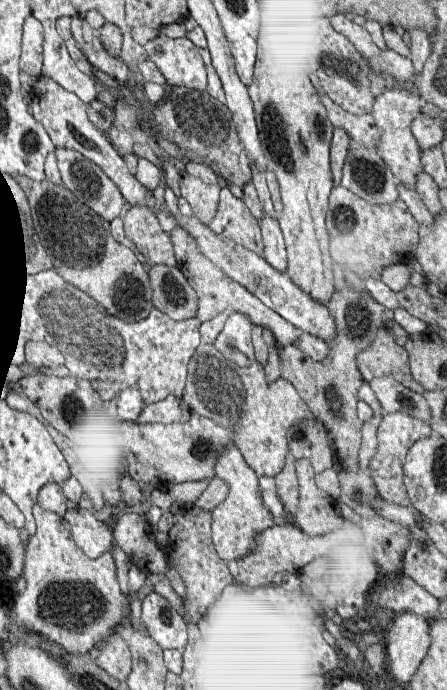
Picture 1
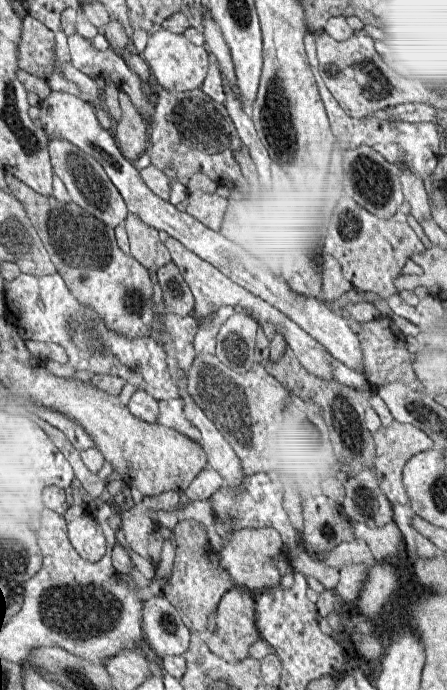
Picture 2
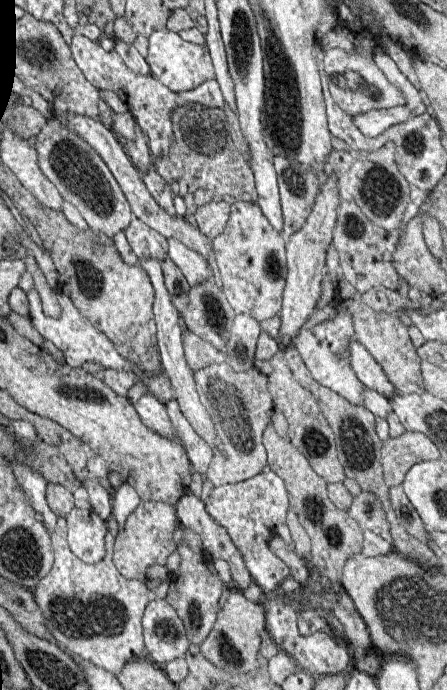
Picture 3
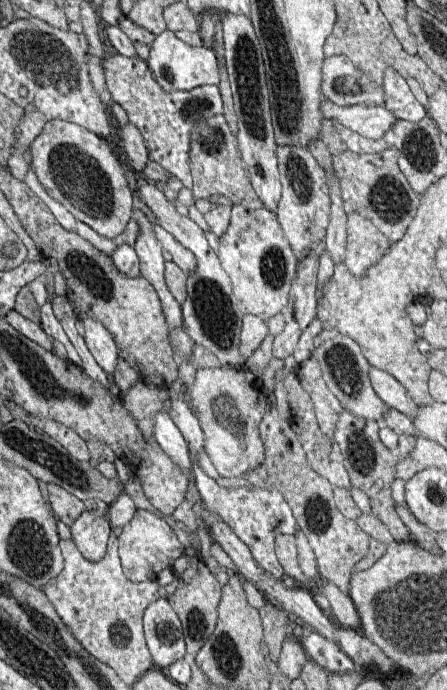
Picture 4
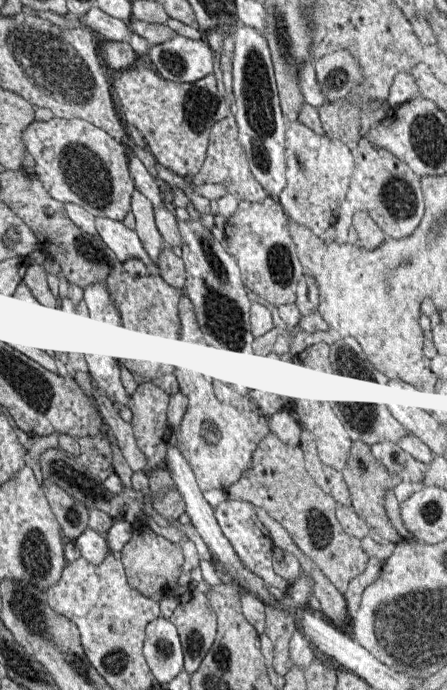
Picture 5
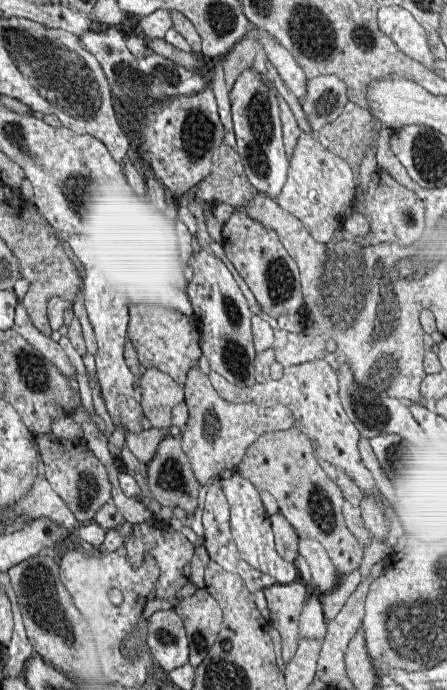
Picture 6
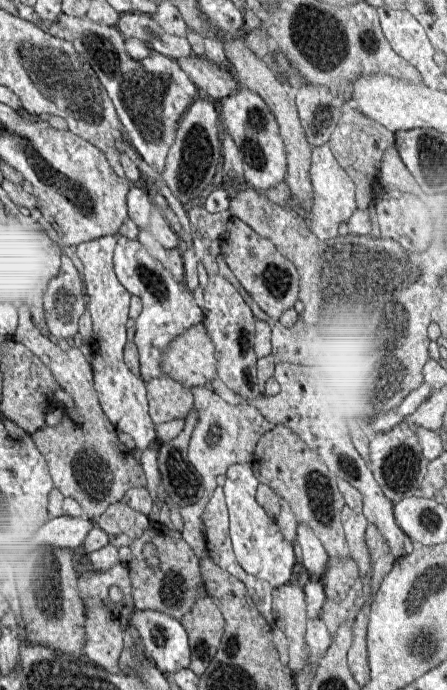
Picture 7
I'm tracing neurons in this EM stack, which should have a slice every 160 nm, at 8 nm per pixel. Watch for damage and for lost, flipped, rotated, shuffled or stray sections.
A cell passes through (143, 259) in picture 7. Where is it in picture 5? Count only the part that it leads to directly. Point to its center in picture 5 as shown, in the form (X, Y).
(123, 243)

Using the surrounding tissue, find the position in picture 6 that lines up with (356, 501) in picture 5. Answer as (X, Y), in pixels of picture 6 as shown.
(358, 491)

